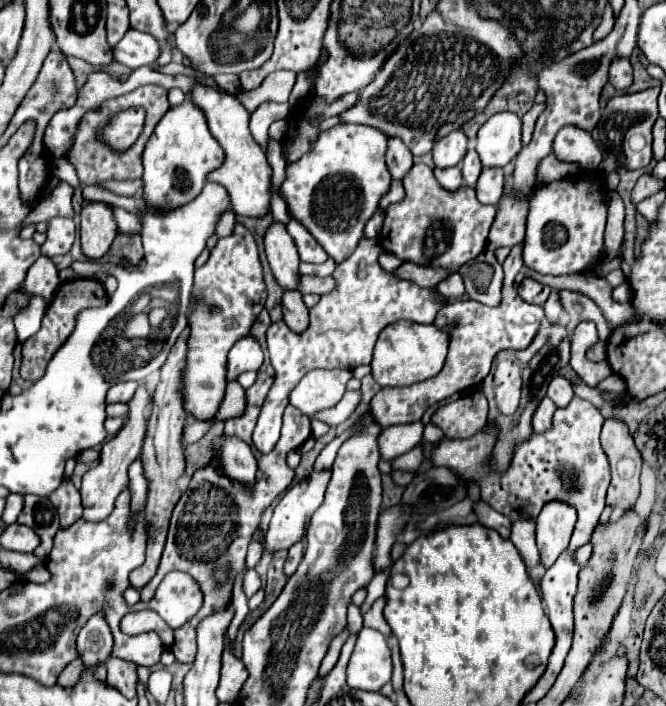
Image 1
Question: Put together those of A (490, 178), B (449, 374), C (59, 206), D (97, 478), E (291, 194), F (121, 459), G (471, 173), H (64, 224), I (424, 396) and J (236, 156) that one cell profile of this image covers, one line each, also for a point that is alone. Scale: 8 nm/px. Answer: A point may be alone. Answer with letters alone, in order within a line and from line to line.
A
B I
C
D F
E
G
H
J

